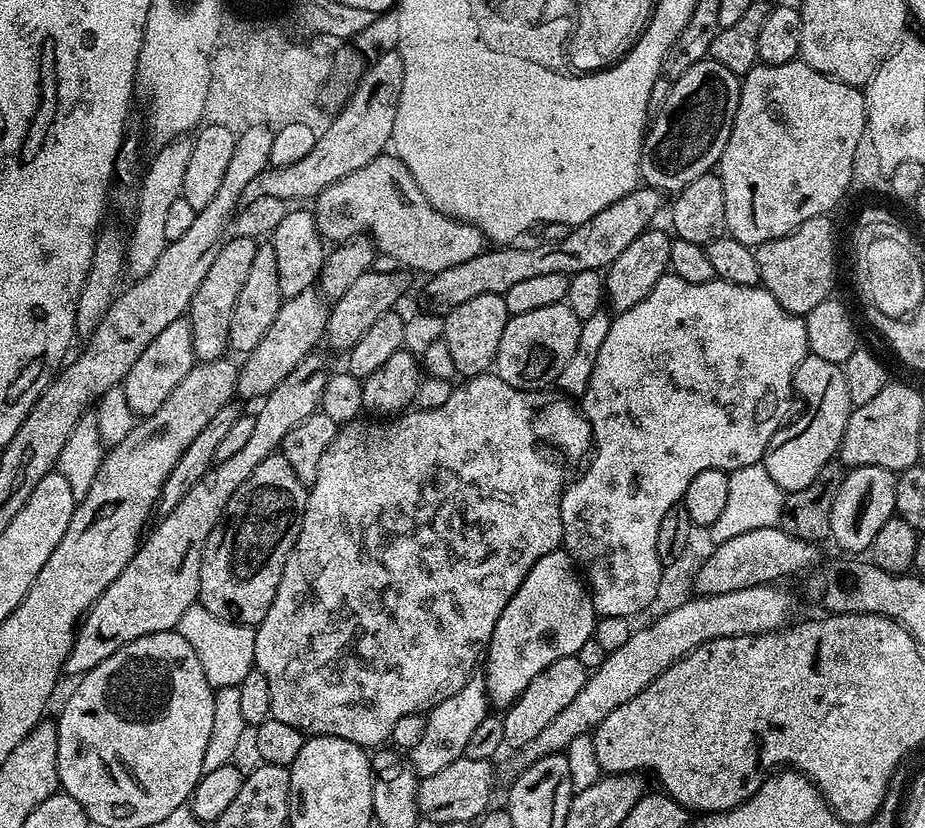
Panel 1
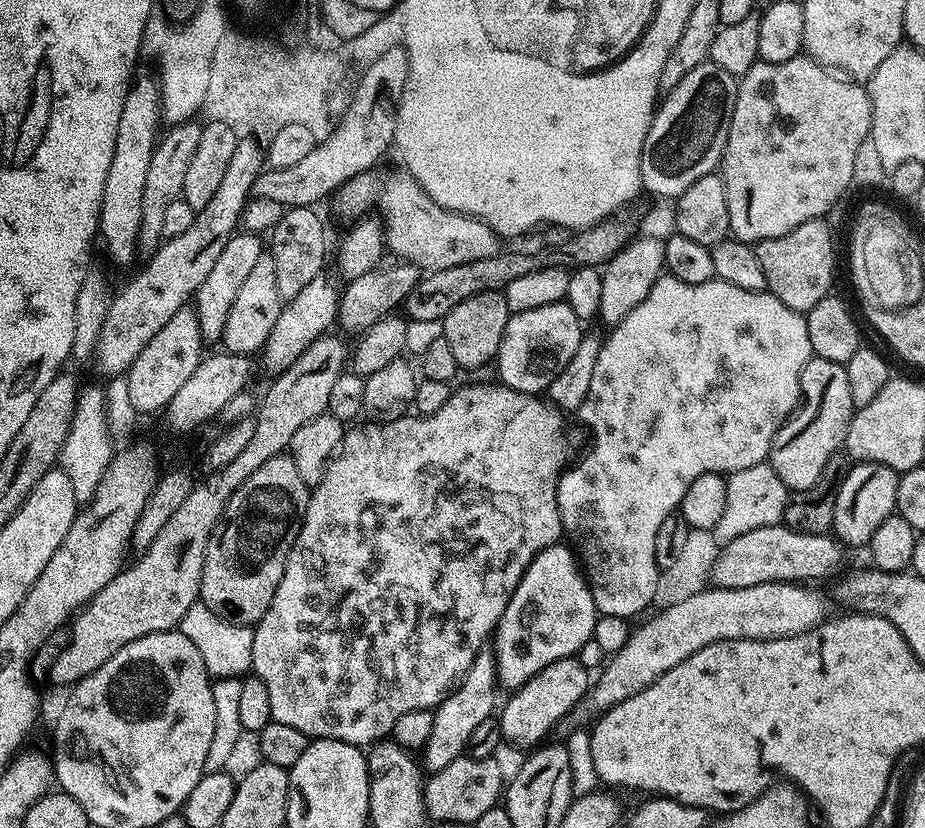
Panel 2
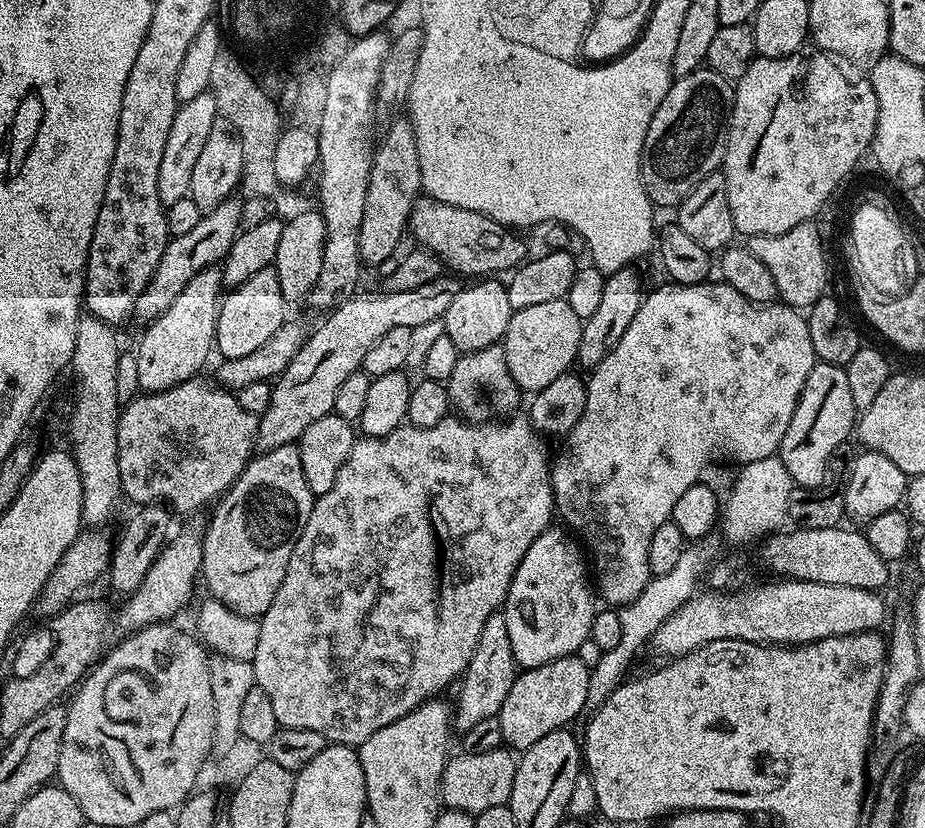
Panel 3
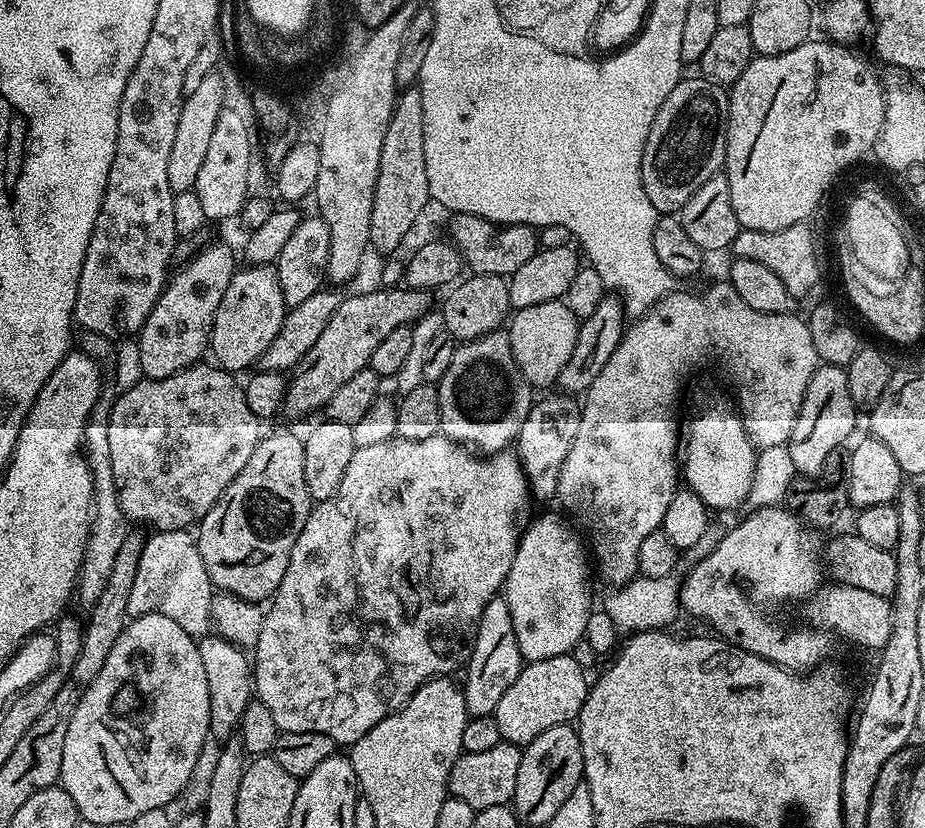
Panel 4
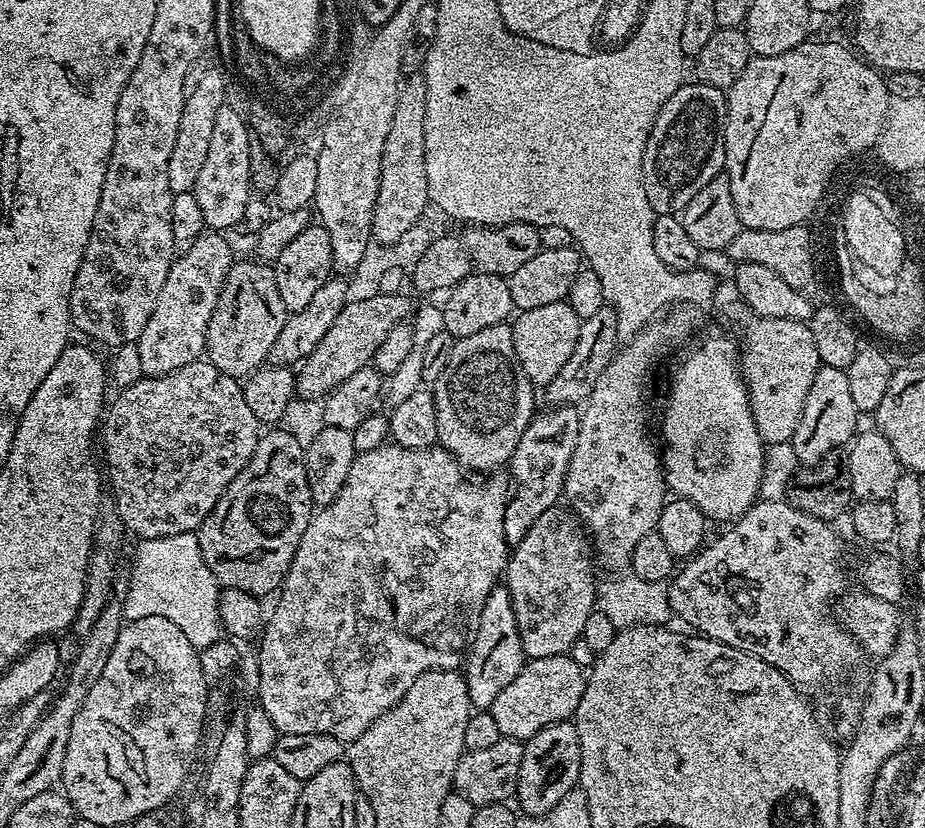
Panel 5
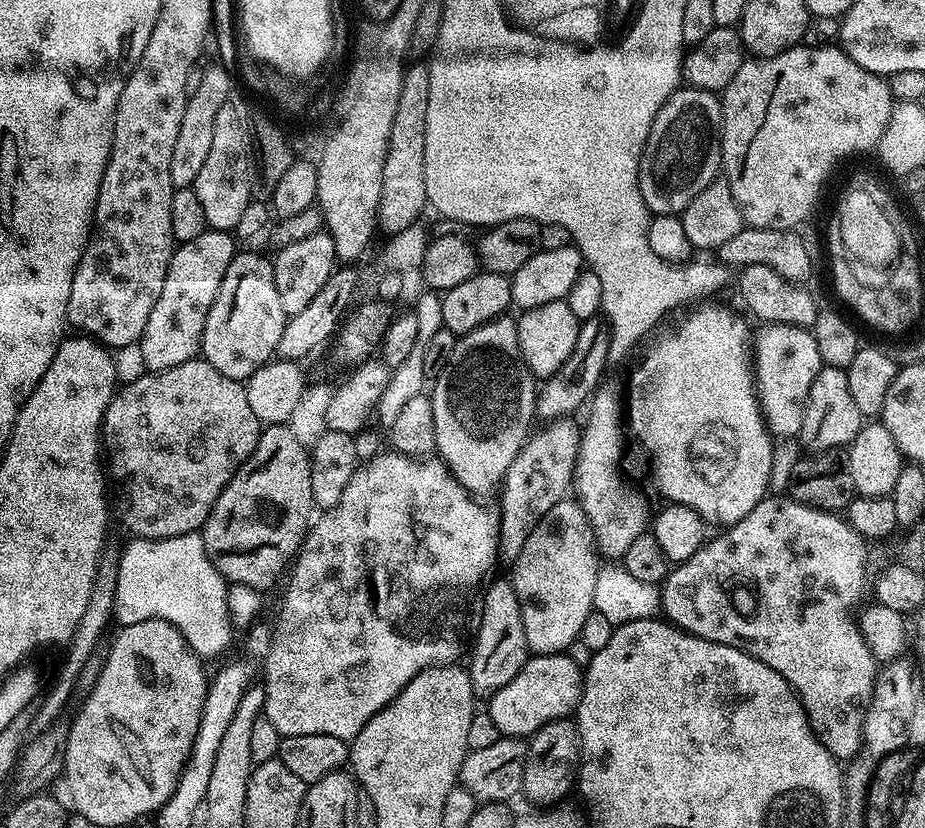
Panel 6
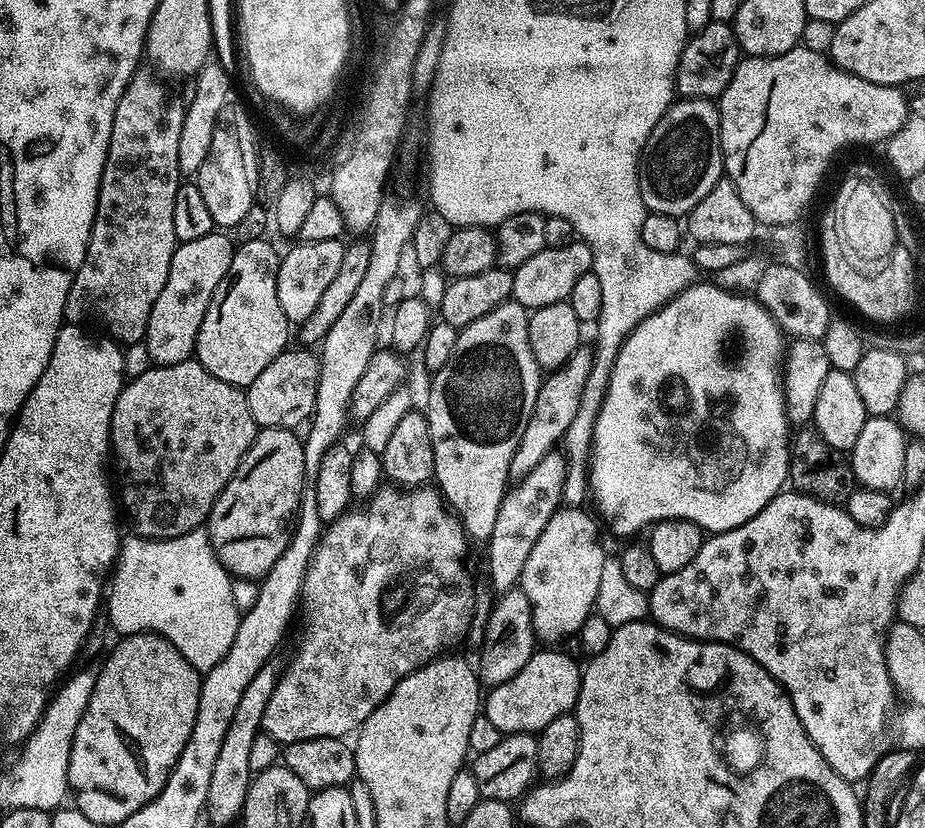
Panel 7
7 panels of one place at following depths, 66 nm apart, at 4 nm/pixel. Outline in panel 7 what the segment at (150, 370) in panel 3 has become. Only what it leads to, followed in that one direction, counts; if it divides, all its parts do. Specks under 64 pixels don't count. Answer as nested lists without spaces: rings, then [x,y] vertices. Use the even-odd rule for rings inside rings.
[[[220,230],[202,234],[202,238],[194,238],[194,242],[177,243],[170,258],[166,286],[162,286],[162,294],[158,294],[150,310],[148,329],[142,341],[148,348],[153,365],[177,364],[193,359],[202,318],[206,318],[206,310],[214,298],[218,282],[222,282],[230,270],[233,251],[233,237]]]

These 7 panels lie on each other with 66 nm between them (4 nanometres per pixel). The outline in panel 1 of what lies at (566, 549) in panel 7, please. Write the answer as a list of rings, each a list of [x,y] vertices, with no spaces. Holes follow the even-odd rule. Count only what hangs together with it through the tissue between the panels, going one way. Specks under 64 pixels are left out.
[[[557,550],[538,558],[518,594],[502,610],[502,618],[498,618],[488,643],[482,675],[489,705],[507,710],[550,662],[580,653],[582,646],[593,639],[597,619],[592,597],[572,557]]]

